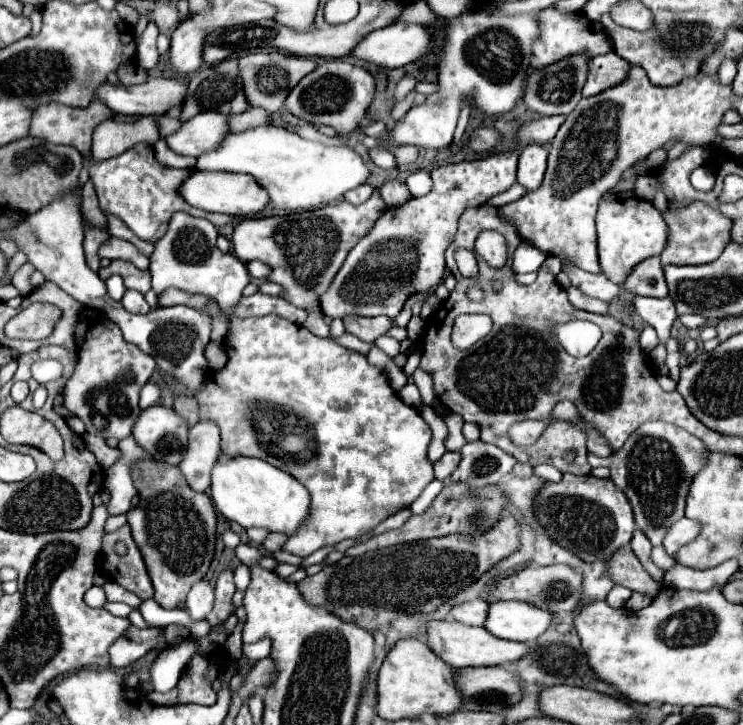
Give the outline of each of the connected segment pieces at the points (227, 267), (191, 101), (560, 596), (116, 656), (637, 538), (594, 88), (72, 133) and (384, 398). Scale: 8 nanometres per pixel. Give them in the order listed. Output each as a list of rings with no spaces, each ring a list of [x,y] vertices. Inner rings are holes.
[[[183,212],[175,214],[165,236],[155,242],[155,252],[151,254],[149,272],[153,276],[153,292],[161,294],[165,288],[181,288],[185,292],[205,294],[217,300],[219,310],[225,316],[231,316],[239,304],[239,298],[243,296],[243,288],[249,284],[249,272],[245,262],[233,254],[223,254],[215,246],[215,240],[217,228],[211,222]]]
[[[227,58],[215,66],[201,68],[199,72],[191,74],[185,100],[181,104],[181,122],[187,122],[199,112],[219,112],[219,114],[239,114],[247,108],[247,102],[243,100],[243,84],[239,82],[239,70],[237,70],[237,58]]]
[[[543,566],[543,568],[523,568],[519,572],[509,574],[507,578],[499,580],[499,584],[491,586],[491,592],[487,596],[489,604],[493,602],[529,602],[541,610],[549,612],[571,612],[577,608],[581,598],[581,574],[577,574],[569,566]]]
[[[129,626],[123,636],[119,636],[111,646],[109,646],[109,658],[111,666],[123,668],[129,666],[131,662],[139,660],[145,656],[149,650],[157,646],[157,638],[163,634],[161,628],[135,628]]]
[[[635,530],[635,532],[633,532],[633,538],[631,538],[629,546],[631,546],[633,554],[641,560],[643,568],[645,568],[655,580],[663,582],[663,570],[657,568],[657,566],[653,564],[653,560],[651,560],[651,548],[653,548],[653,546],[651,546],[651,542],[645,538],[645,534],[643,534],[641,530]]]
[[[607,52],[603,56],[595,56],[589,60],[587,82],[583,86],[583,96],[595,96],[627,76],[629,62],[619,58],[615,52]]]
[[[59,102],[39,104],[37,108],[33,108],[29,134],[35,138],[47,138],[49,142],[55,142],[55,144],[73,146],[81,154],[91,156],[91,152],[89,152],[91,150],[91,134],[95,130],[95,126],[107,118],[111,118],[111,110],[107,110],[101,102],[91,102],[87,108],[73,108],[73,106],[59,104]]]
[[[275,314],[259,318],[235,316],[225,336],[225,352],[229,358],[227,364],[221,370],[211,370],[197,390],[187,388],[177,378],[171,378],[171,374],[163,374],[163,382],[175,398],[187,396],[197,400],[199,420],[211,420],[219,426],[223,452],[231,456],[261,458],[291,474],[309,490],[311,510],[305,522],[287,536],[287,542],[281,548],[283,552],[305,558],[321,546],[357,538],[375,528],[389,514],[407,508],[421,494],[423,486],[433,480],[433,466],[427,460],[427,446],[431,440],[429,424],[415,408],[403,404],[401,398],[393,394],[385,370],[369,364],[365,354],[343,348],[335,344],[333,338],[317,338],[305,326],[297,326]],[[257,438],[285,438],[293,444],[275,448],[281,452],[273,454],[273,450],[261,450]]]

